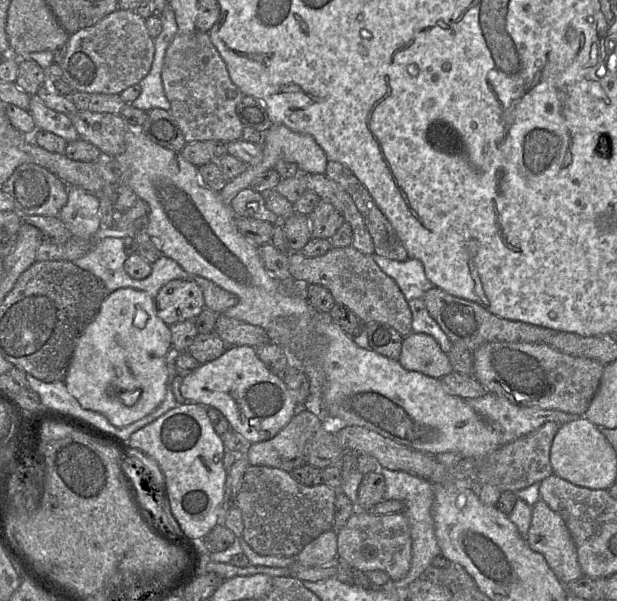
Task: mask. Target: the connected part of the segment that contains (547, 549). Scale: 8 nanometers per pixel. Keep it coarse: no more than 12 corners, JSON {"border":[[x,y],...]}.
{"border":[[541,498],[525,539],[564,585],[583,576],[564,520]]}

